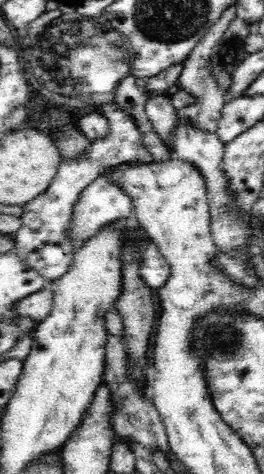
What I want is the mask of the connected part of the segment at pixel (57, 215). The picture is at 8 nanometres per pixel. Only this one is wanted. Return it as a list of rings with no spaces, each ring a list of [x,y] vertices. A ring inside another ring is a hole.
[[[114,103],[100,105],[100,113],[107,117],[110,124],[110,133],[102,139],[94,139],[86,153],[72,160],[62,160],[56,175],[52,178],[48,189],[32,198],[22,206],[22,215],[19,217],[21,226],[16,230],[16,255],[27,263],[27,266],[37,271],[49,282],[62,277],[72,265],[76,243],[70,241],[67,229],[72,217],[72,208],[80,192],[92,183],[108,167],[116,167],[120,163],[153,162],[152,154],[148,152],[146,144],[142,142],[142,132],[136,120],[126,112],[120,110]]]

